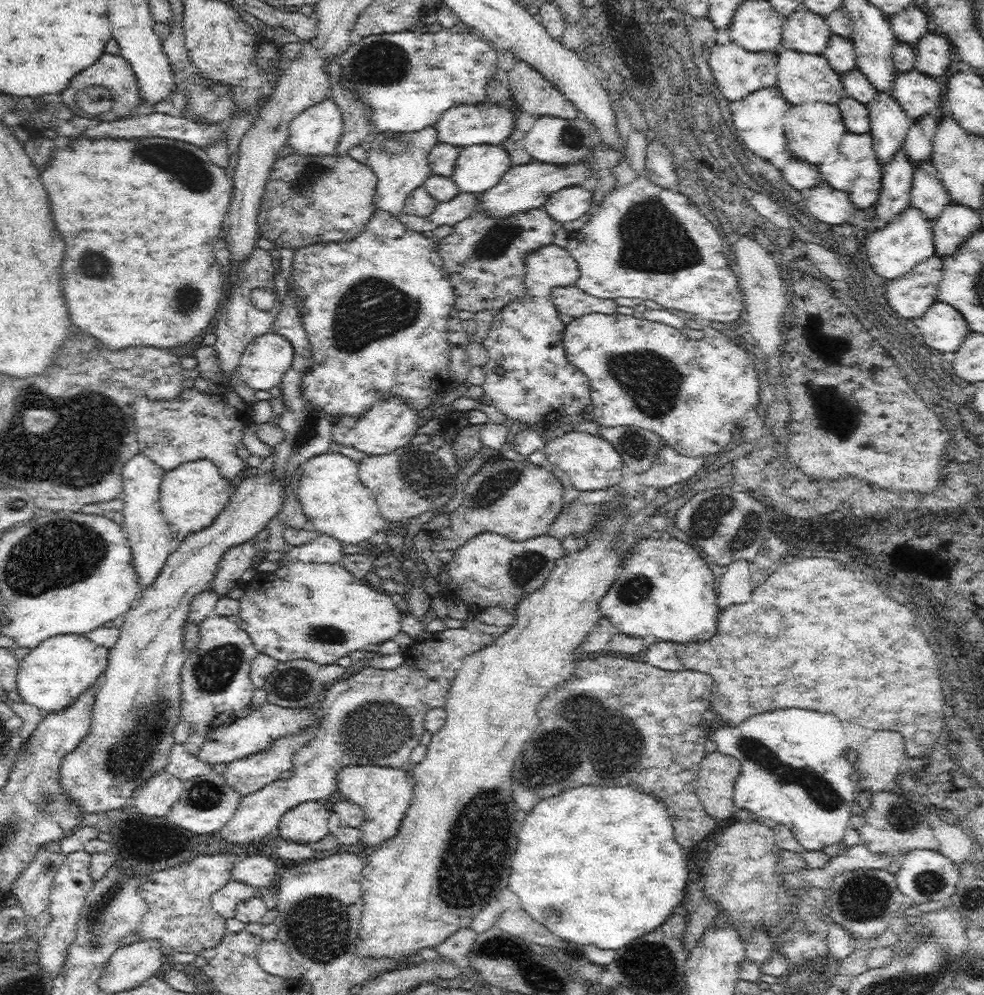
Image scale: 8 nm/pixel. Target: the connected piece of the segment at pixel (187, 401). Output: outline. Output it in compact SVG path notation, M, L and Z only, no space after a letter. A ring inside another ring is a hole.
M224 384L211 394L200 392L194 386L184 388L180 396L170 400L150 400L139 395L134 414L141 453L165 471L185 462L208 459L218 465L222 476L229 481L247 470L246 462L236 452L243 448L242 432L248 426L248 416L248 404L234 388L230 390Z

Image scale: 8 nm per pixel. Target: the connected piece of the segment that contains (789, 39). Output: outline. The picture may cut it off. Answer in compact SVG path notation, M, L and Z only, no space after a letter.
M802 4L784 20L781 49L822 55L832 35L825 18Z

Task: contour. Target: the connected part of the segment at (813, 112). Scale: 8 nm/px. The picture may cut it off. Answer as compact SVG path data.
M823 100L790 105L784 114L783 127L791 156L800 162L818 165L836 154L843 136L848 132L838 105L828 104Z

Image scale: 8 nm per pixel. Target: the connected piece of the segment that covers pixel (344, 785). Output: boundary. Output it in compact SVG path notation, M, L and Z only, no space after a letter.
M350 765L343 766L337 772L338 793L347 801L358 804L365 814L360 829L360 842L372 850L386 839L392 838L401 825L405 812L410 806L414 794L410 780L403 769L390 766Z

